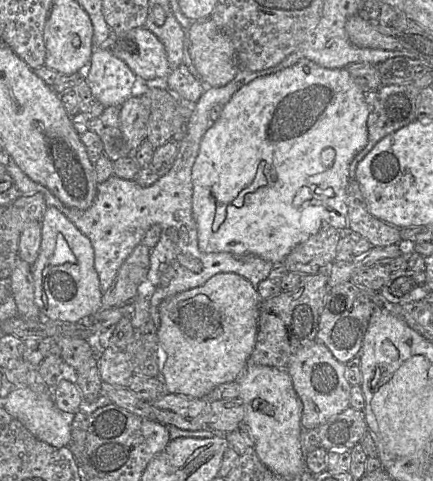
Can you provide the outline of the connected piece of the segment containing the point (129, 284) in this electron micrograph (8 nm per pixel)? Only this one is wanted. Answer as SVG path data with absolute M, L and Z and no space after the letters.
M137 245L121 265L110 288L103 294L99 311L118 308L137 296L138 287L147 280L151 250Z

